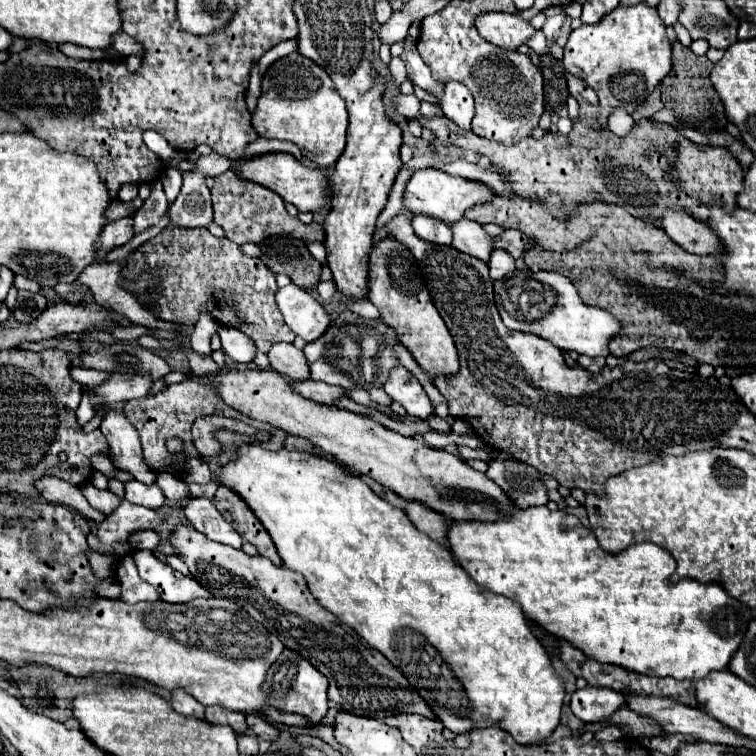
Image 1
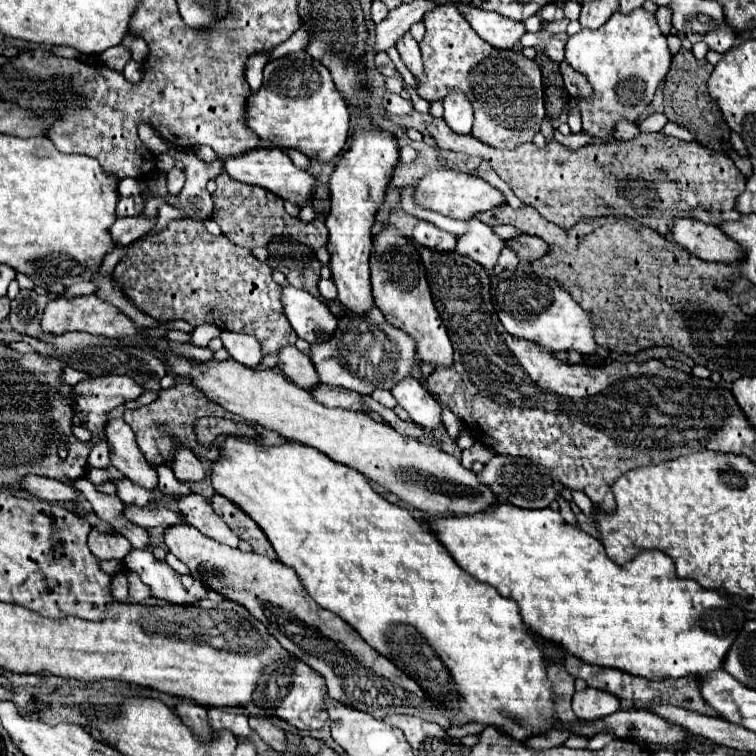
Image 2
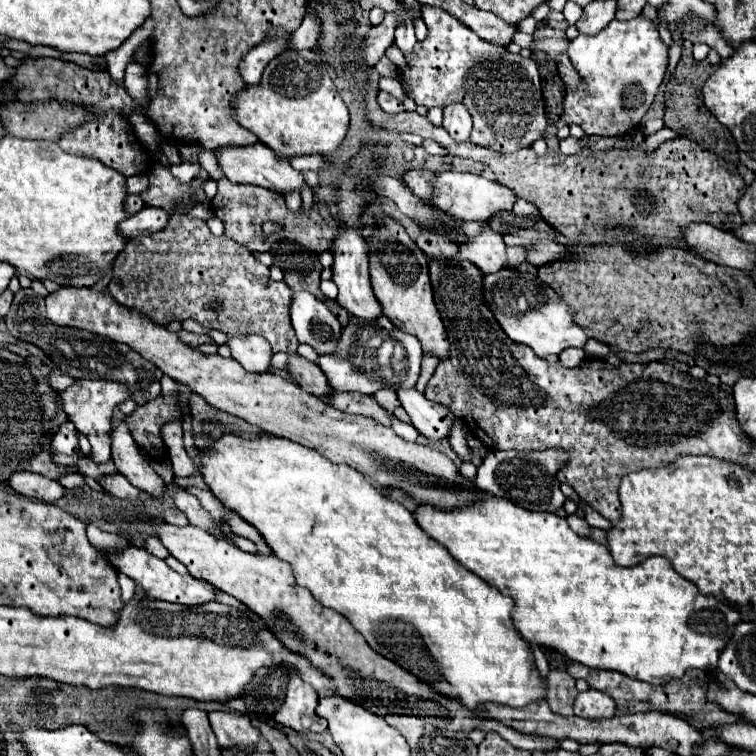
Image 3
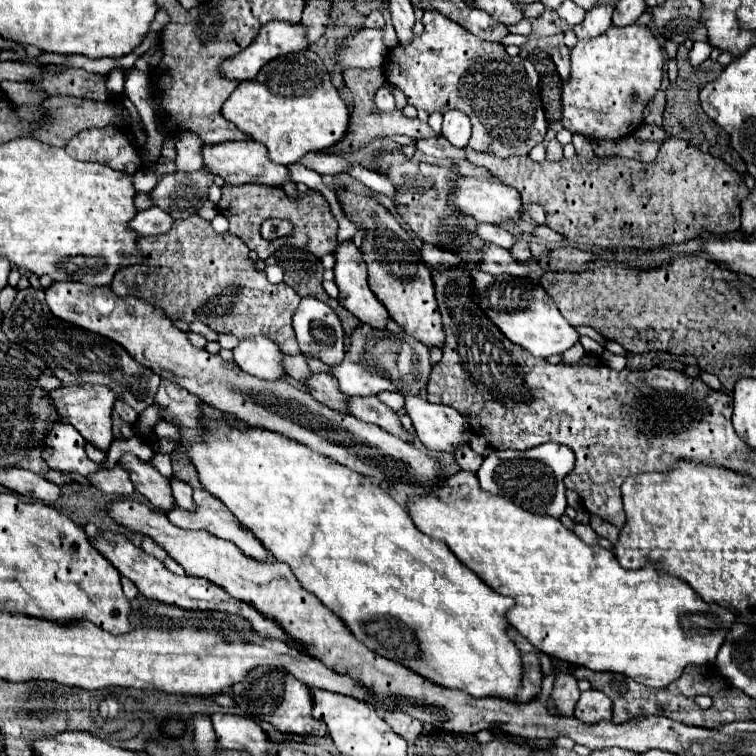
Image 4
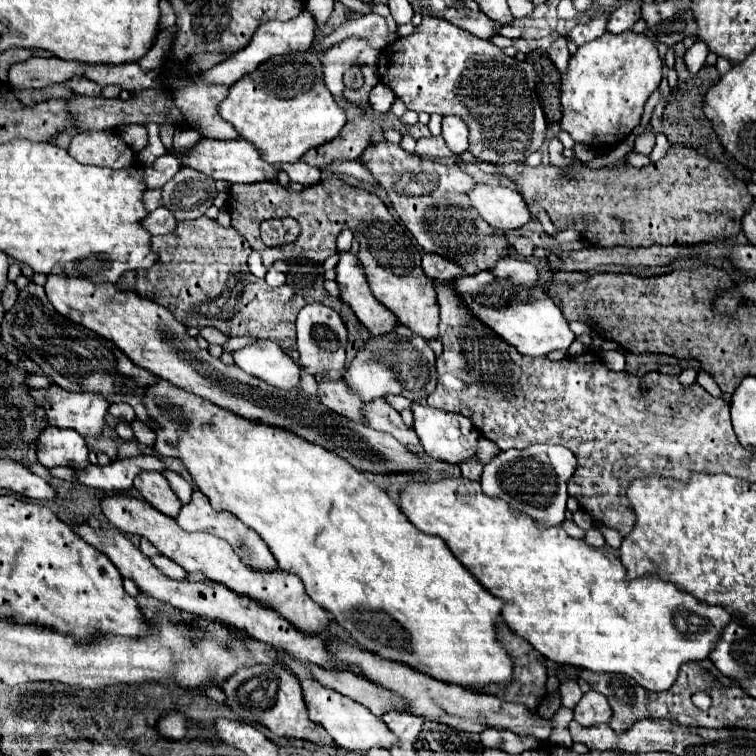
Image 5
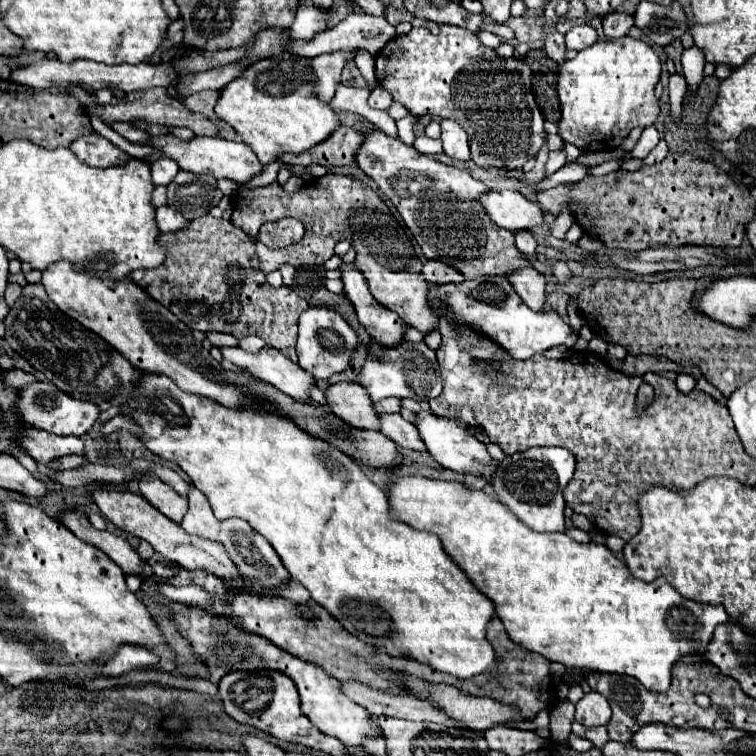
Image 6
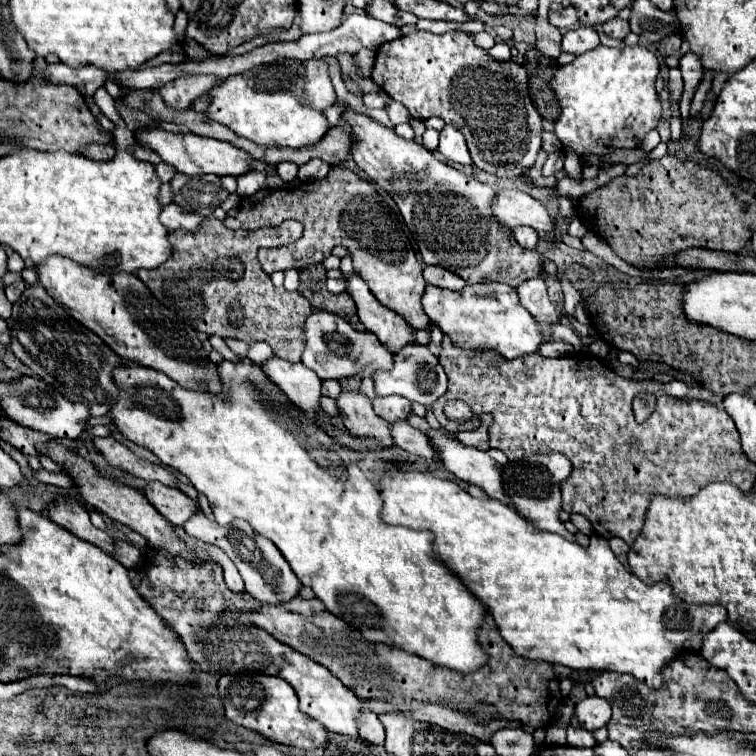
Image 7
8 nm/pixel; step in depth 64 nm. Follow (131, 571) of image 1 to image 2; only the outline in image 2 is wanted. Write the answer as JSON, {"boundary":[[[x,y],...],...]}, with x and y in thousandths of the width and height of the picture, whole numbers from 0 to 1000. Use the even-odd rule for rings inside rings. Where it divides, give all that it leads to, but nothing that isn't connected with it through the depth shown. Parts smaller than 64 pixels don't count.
{"boundary":[[[164,757],[167,765],[169,765],[169,796],[188,796],[193,791],[201,791],[198,786],[198,778],[180,762],[180,757]]]}

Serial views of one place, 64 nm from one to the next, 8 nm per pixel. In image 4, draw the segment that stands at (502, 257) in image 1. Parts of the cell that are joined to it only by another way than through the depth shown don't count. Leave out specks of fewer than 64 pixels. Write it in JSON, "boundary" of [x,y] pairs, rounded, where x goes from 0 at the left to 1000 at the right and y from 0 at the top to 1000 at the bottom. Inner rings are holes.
{"boundary":[[[685,317],[685,320],[675,328],[675,336],[677,336],[677,341],[685,344],[685,347],[701,344],[701,328],[698,328],[698,323],[696,323],[693,317]]]}

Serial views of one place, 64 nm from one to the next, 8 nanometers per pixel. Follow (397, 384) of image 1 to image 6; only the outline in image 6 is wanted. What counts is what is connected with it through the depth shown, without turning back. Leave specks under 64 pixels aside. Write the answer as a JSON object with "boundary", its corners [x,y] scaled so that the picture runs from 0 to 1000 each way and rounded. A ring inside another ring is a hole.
{"boundary":[[[556,542],[550,548],[550,566],[556,571],[556,579],[563,587],[566,601],[585,614],[587,619],[603,622],[608,627],[638,627],[640,632],[648,632],[648,627],[653,624],[656,614],[648,608],[643,590],[624,574],[622,563],[614,561],[611,556],[601,556],[601,553],[582,553],[571,545]]]}

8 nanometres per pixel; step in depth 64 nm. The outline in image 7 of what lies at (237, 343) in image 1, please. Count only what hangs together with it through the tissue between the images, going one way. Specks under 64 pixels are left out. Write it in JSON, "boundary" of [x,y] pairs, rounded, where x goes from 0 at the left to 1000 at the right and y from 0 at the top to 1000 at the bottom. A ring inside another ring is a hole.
{"boundary":[[[278,444],[278,455],[280,455],[280,460],[286,463],[286,466],[291,466],[299,476],[304,476],[304,479],[317,479],[317,476],[325,476],[323,471],[317,471],[317,468],[310,468],[299,455],[296,455],[296,450],[291,447],[291,444]],[[360,471],[354,474],[354,479],[344,481],[344,487],[354,497],[354,503],[360,503],[407,550],[415,550],[415,545],[423,542],[423,500],[399,479],[386,481],[381,476]]]}

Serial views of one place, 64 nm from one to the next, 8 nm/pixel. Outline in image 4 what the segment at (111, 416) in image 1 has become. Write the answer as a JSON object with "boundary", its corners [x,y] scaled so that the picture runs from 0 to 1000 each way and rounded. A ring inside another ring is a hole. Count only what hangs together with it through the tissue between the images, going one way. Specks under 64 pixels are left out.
{"boundary":[[[161,601],[156,608],[156,616],[164,619],[172,627],[172,635],[177,646],[190,653],[204,669],[214,675],[228,675],[230,672],[230,659],[225,648],[225,635],[217,632],[201,614],[185,608],[177,601]]]}

